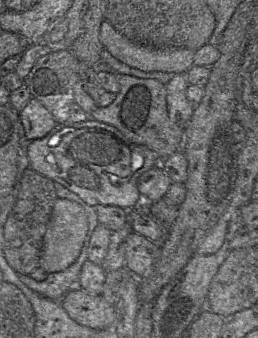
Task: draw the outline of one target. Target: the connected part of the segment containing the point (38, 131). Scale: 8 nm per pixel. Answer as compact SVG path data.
M34 98L19 115L28 141L47 136L59 125L50 111Z

